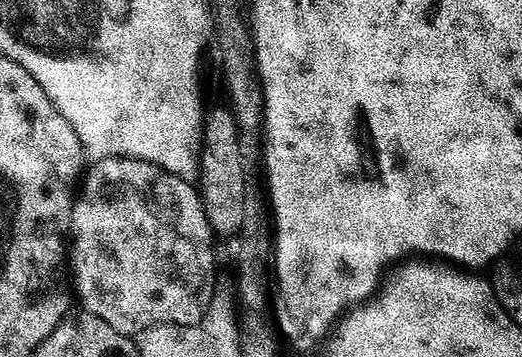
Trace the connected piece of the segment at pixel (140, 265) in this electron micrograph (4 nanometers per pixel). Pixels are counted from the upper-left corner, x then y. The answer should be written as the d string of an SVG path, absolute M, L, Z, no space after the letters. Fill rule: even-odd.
M110 157L97 159L89 165L83 175L76 198L73 199L71 210L70 251L68 260L72 275L72 286L75 297L80 302L81 309L90 312L115 331L129 336L139 335L146 328L154 326L189 326L197 323L212 305L215 296L214 286L216 284L216 258L214 256L213 230L206 220L205 209L202 208L200 193L197 187L185 178L174 176L166 172L158 165L150 164L148 161L140 161L137 158Z

